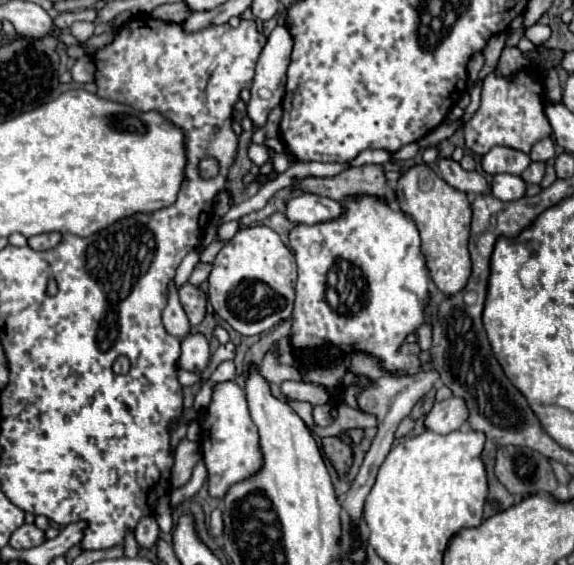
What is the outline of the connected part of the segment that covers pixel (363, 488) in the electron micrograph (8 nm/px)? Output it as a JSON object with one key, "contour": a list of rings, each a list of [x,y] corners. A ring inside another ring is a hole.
{"contour":[[[421,371],[421,373],[415,373],[415,375],[403,375],[403,377],[393,377],[393,375],[385,375],[385,377],[379,377],[373,381],[371,389],[369,391],[363,391],[363,395],[359,397],[359,407],[361,411],[365,413],[375,413],[377,415],[377,421],[379,421],[379,431],[371,443],[371,451],[367,451],[365,455],[365,461],[351,485],[351,489],[347,491],[347,499],[343,503],[345,511],[349,513],[349,519],[353,525],[359,525],[361,521],[361,513],[363,513],[363,503],[365,503],[365,497],[369,495],[373,483],[375,483],[375,477],[377,477],[377,469],[379,465],[383,463],[383,459],[387,457],[391,445],[393,445],[393,439],[395,439],[395,429],[397,425],[401,423],[403,417],[407,417],[413,409],[413,405],[433,387],[433,383],[439,379],[439,375],[435,371]]]}

